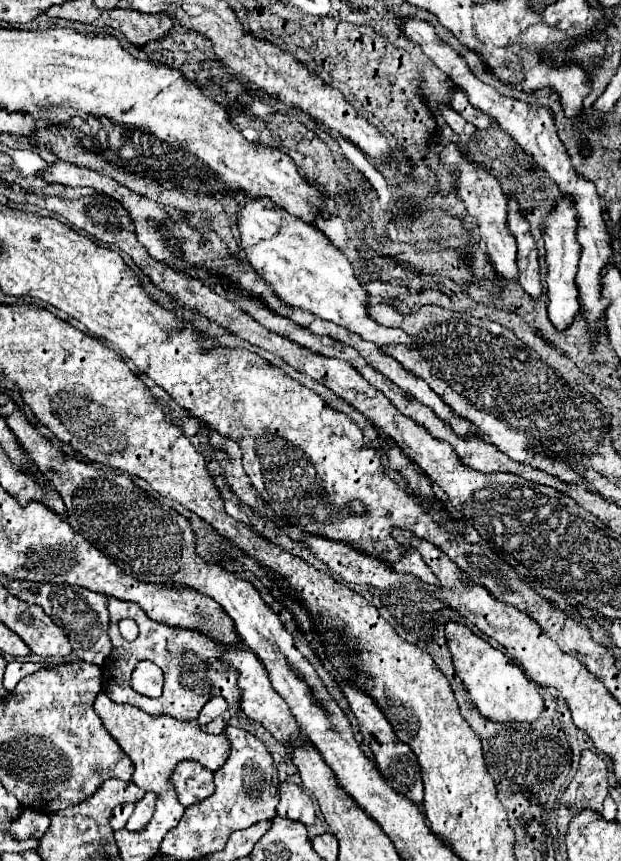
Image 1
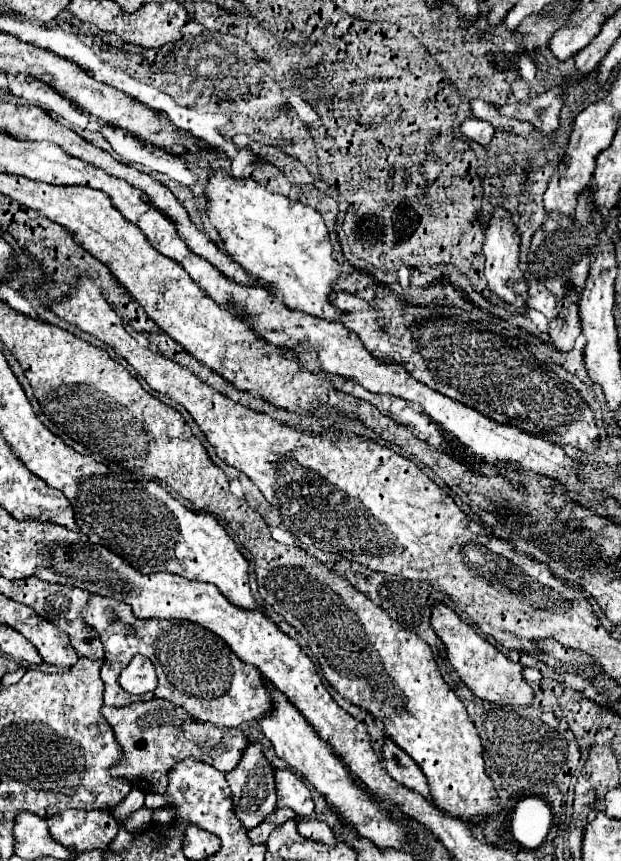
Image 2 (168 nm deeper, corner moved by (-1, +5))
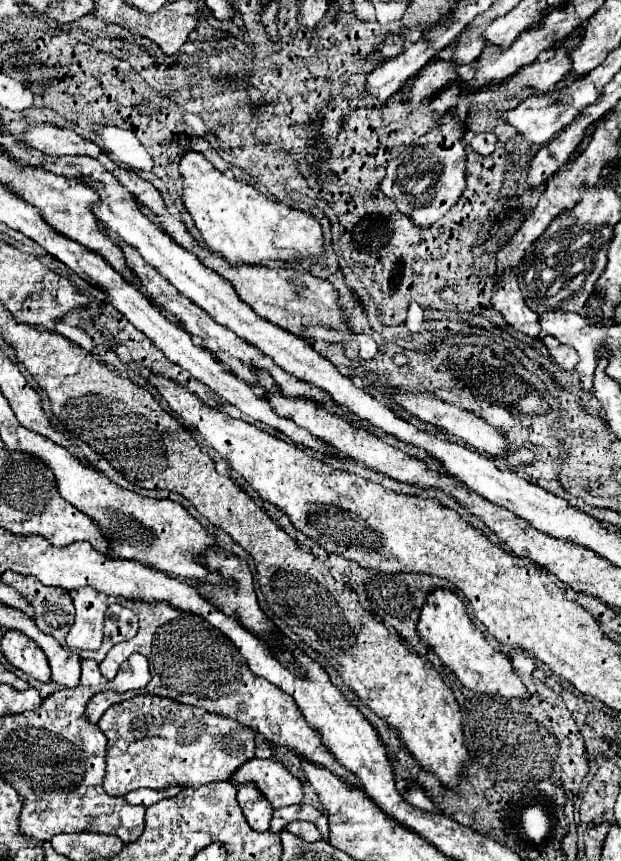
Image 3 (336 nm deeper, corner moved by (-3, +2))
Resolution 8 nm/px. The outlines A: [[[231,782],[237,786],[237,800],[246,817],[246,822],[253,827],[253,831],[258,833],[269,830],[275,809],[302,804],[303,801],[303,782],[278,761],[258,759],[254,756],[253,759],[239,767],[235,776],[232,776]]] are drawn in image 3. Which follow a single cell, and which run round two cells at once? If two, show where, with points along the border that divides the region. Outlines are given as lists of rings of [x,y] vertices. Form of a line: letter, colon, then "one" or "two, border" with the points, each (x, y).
A: two, border (236, 785), (243, 781), (251, 782), (266, 797), (274, 810)

